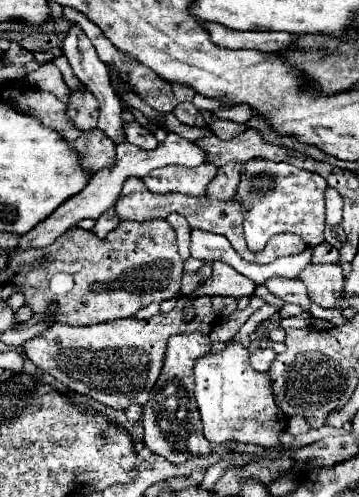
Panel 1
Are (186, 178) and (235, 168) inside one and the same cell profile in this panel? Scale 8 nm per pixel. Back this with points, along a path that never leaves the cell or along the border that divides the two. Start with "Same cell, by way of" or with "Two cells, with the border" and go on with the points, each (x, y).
Two cells, with the border (205, 196), (209, 183), (215, 178), (218, 169)

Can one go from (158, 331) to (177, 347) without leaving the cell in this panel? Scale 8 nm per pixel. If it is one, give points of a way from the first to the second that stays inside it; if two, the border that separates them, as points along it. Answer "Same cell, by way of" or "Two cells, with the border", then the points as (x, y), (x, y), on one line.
Two cells, with the border (143, 406), (149, 400), (153, 385), (155, 385), (161, 374), (169, 337), (177, 333), (190, 333), (193, 331), (208, 333)

